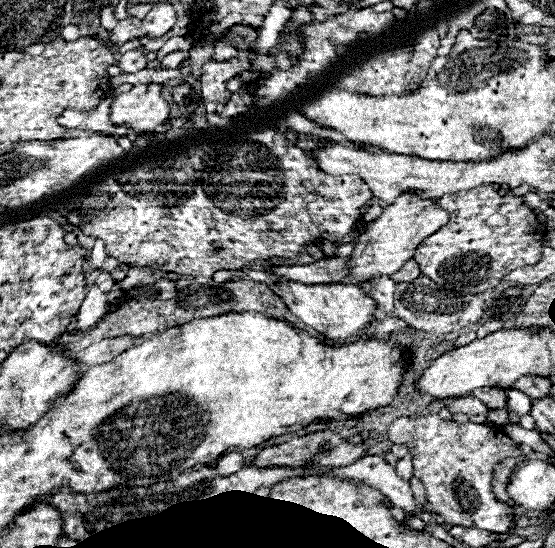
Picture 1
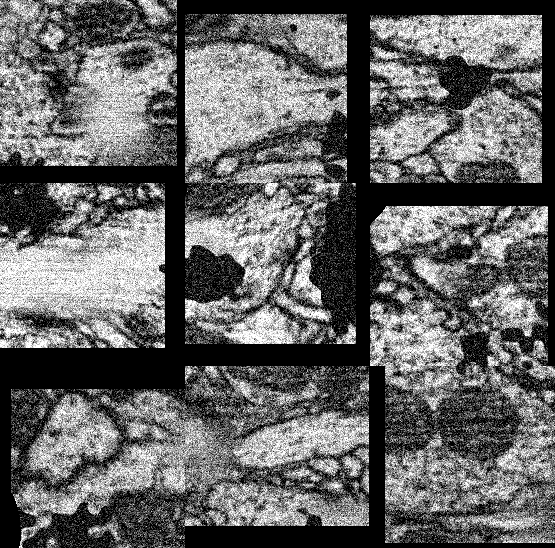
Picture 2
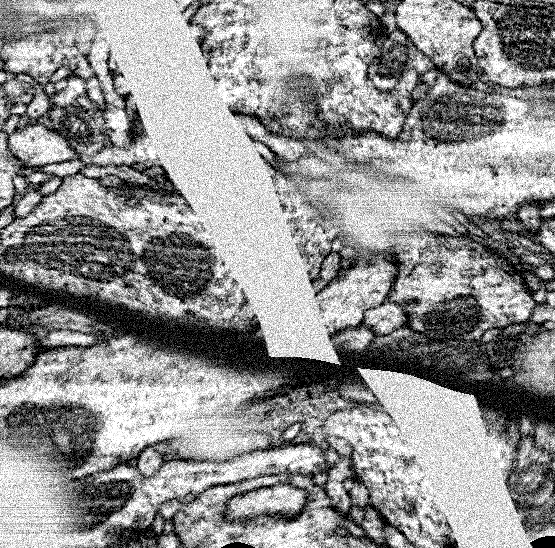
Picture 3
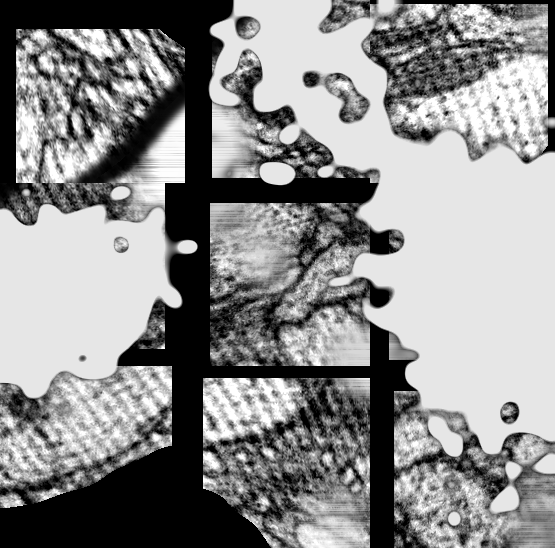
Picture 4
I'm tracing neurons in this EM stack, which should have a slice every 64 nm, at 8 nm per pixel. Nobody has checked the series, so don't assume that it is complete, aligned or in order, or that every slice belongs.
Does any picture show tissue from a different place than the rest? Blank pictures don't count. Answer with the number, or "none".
none

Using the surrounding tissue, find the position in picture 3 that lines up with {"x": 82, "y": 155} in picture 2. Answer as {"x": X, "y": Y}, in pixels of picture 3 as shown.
{"x": 391, "y": 110}

